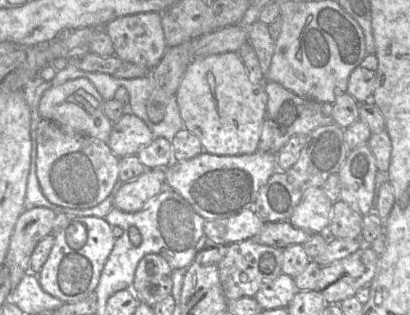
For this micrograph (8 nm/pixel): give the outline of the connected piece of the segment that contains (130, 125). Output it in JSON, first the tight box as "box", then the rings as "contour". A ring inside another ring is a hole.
{"box":[107,113,154,158],"contour":[[[125,113],[113,124],[107,145],[119,158],[136,155],[154,136],[143,120],[133,113]]]}

